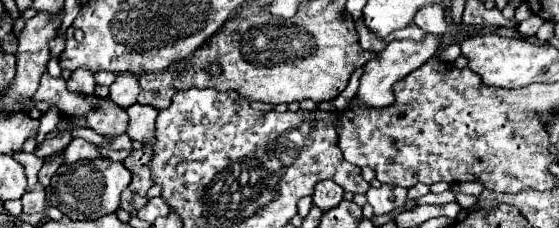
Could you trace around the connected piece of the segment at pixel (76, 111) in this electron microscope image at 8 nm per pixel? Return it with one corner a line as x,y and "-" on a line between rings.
43,73
41,75
41,85
37,89
37,93
33,95
33,101
43,101
43,103
49,103
51,107
57,107
61,115
65,115
67,119
85,119
87,121
87,127
97,131
99,135
107,137
107,139
113,139
113,137
119,137
123,133
127,133
127,127
129,127
129,115
127,115
127,109
119,107
115,101
111,101
109,97
101,99
97,95
83,95
83,93
73,93
67,89
67,81
63,77
51,77
49,73

